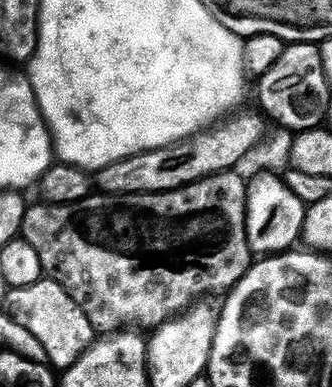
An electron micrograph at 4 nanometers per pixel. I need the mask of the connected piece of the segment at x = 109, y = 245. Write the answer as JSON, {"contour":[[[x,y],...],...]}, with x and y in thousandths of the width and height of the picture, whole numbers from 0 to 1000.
{"contour":[[[693,442],[687,447],[642,447],[630,457],[599,463],[563,483],[503,494],[500,499],[434,499],[431,504],[304,499],[301,504],[271,504],[262,514],[211,530],[151,530],[145,525],[102,530],[99,525],[84,532],[57,612],[60,620],[93,628],[93,638],[105,638],[105,651],[117,659],[117,680],[130,680],[136,716],[178,731],[178,742],[190,742],[202,752],[202,762],[214,762],[214,773],[226,773],[226,783],[238,783],[238,793],[250,793],[250,814],[262,814],[262,824],[274,824],[280,848],[295,863],[322,866],[337,855],[389,842],[458,855],[476,840],[491,840],[500,829],[518,829],[524,819],[614,770],[605,767],[614,757],[669,755],[666,760],[675,760],[735,721],[738,703],[768,674],[768,656],[753,643],[750,620],[744,618],[747,501],[750,483],[738,465]]]}

